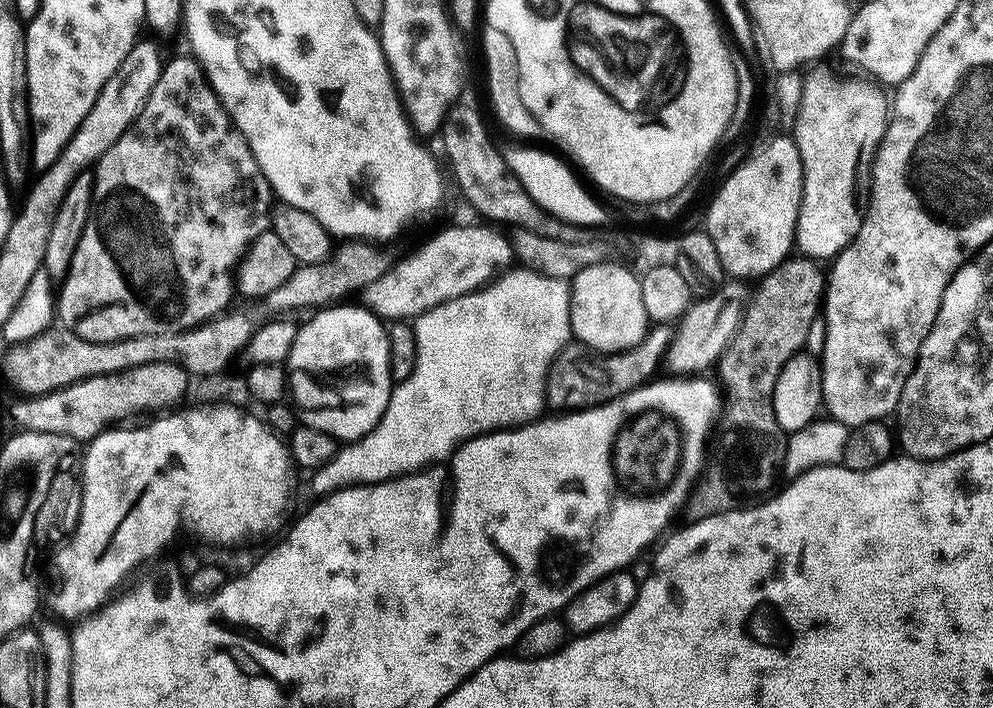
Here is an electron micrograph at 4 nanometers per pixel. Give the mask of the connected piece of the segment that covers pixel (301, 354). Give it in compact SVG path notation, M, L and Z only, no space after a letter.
M348 302L321 307L317 316L310 317L304 325L301 323L297 327L286 368L290 396L296 399L295 407L302 413L303 427L322 430L340 442L351 442L367 434L382 418L390 402L394 381L390 374L388 328L381 317L367 307L355 308L344 303Z

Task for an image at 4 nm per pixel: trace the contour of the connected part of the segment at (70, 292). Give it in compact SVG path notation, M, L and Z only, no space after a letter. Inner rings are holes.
M191 55L176 56L165 63L160 70L160 77L150 90L150 98L144 103L144 109L138 118L102 154L102 158L94 165L92 182L92 209L88 215L86 226L82 230L82 238L78 242L78 250L74 250L74 258L70 262L68 277L63 280L58 292L58 316L65 325L71 327L78 338L86 338L86 342L118 342L135 336L146 334L162 334L163 332L183 332L195 328L217 317L234 296L234 267L237 265L242 251L262 233L270 228L270 207L268 202L274 193L268 187L268 181L260 172L258 162L248 145L248 139L241 134L228 116L228 111L216 97L215 90L208 85L208 77L204 74L198 61Z

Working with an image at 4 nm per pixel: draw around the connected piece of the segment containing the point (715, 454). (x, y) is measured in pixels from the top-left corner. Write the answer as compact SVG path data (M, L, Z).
M796 254L766 273L753 292L751 289L740 326L718 361L722 407L706 448L702 471L682 509L689 521L737 511L777 487L788 436L778 424L772 395L782 366L807 345L810 326L817 323L826 287L826 276L820 268L817 261Z

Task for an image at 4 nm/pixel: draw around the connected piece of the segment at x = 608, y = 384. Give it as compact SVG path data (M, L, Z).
M656 324L649 327L642 342L638 346L629 348L627 352L613 352L605 359L603 355L593 354L583 346L566 346L554 358L554 362L548 371L548 380L544 383L544 398L549 409L560 414L575 412L582 408L595 408L598 404L604 404L608 400L613 400L615 396L620 396L624 392L629 392L632 388L638 388L641 384L649 383L653 379L652 371L656 368L656 363L661 363L668 349L668 343L672 340L673 329L666 324Z

